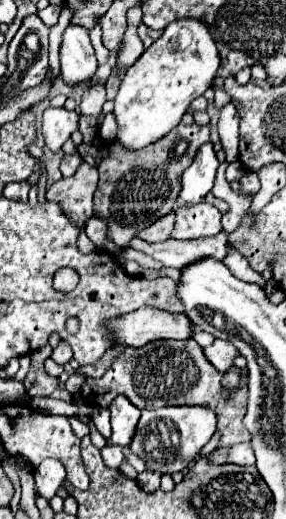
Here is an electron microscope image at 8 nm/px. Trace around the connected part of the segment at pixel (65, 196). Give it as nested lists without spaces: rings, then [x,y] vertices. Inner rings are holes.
[[[85,161],[73,177],[59,179],[47,189],[47,201],[55,201],[73,225],[85,227],[87,219],[93,217],[93,193],[97,187],[97,169]]]

